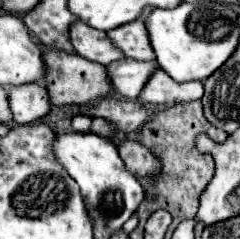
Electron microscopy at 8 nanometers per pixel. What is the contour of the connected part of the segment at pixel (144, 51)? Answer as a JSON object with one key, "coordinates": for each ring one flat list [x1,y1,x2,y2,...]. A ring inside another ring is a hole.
{"coordinates":[[134,20,134,22,128,22,124,26,118,26,118,28,110,30,108,36,110,36,112,44,126,58,142,60,142,62,152,62,156,58,152,46,148,42,148,34,146,34,142,20]]}

